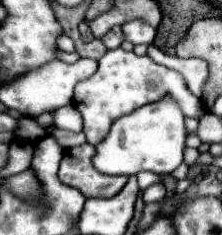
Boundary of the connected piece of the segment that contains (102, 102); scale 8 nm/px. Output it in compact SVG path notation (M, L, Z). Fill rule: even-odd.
M118 47L118 49L108 51L98 61L98 71L90 79L80 81L76 85L74 105L82 113L86 139L88 139L90 145L94 145L108 133L108 127L112 125L114 119L142 107L142 105L156 103L156 101L164 99L166 95L170 95L180 105L180 109L186 117L200 117L204 113L202 103L200 103L200 109L198 109L200 99L194 97L186 89L186 83L182 81L180 73L150 61L150 57L146 57L146 55L138 57L136 53L128 53L128 51Z

